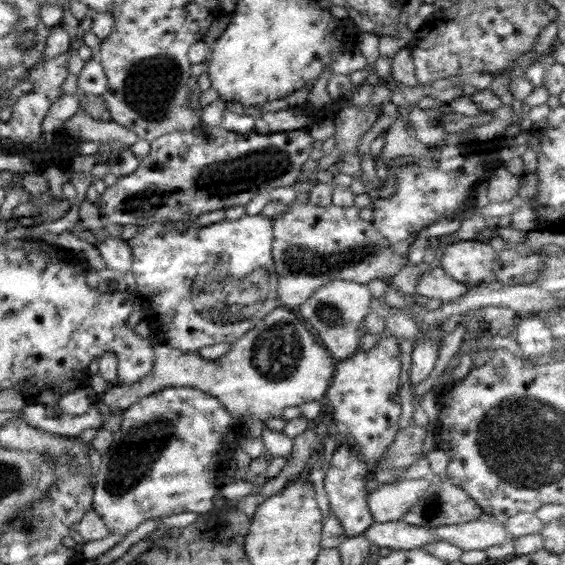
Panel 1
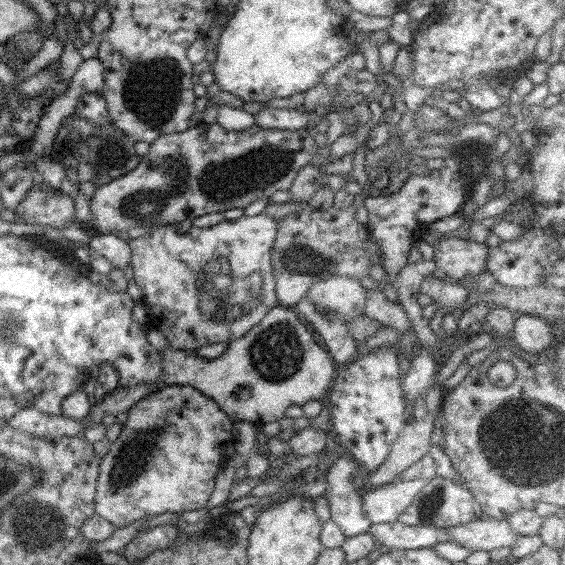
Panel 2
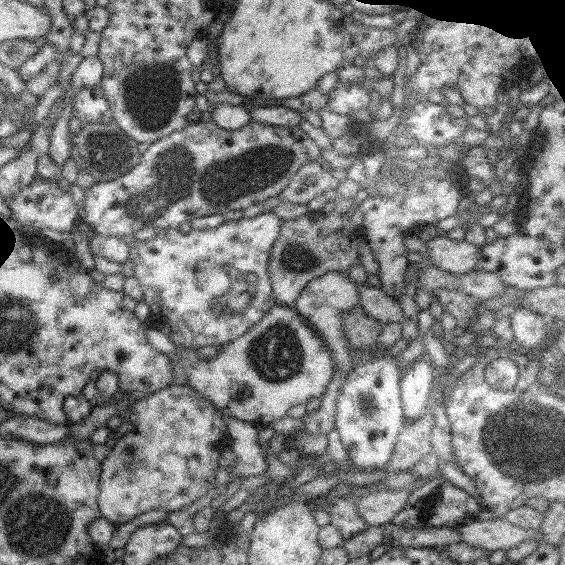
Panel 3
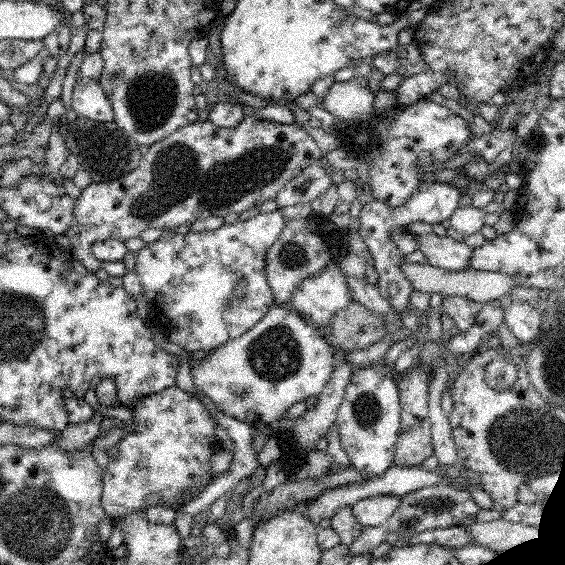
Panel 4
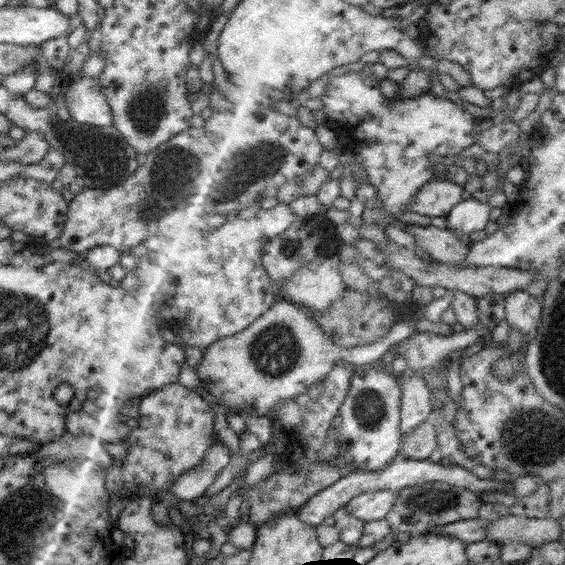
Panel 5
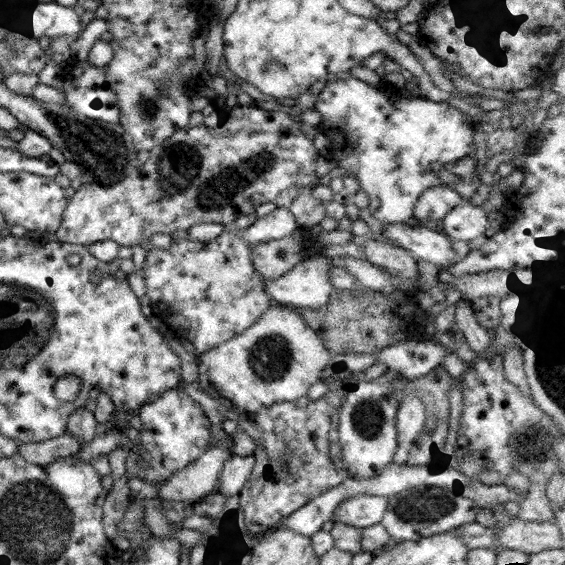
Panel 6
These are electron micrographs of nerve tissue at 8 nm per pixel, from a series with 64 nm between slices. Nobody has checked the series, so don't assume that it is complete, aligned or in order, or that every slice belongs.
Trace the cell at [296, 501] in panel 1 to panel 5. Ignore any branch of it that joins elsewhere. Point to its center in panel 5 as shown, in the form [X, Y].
[286, 558]

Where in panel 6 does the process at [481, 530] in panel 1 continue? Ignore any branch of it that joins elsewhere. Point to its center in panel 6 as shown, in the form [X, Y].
[527, 537]

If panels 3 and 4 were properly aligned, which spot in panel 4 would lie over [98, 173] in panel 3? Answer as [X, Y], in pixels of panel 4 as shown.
[98, 173]

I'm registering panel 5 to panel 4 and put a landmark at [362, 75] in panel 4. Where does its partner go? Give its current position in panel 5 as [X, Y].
[365, 70]

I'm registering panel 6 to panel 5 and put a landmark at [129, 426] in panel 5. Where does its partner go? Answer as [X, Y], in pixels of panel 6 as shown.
[127, 432]

